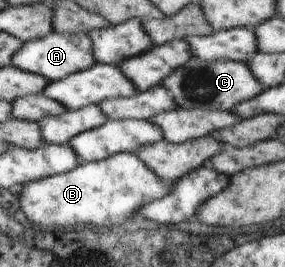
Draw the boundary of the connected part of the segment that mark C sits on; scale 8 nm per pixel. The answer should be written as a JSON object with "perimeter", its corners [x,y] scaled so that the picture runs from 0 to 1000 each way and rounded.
{"perimeter":[[[691,213],[670,217],[642,255],[621,255],[614,270],[600,270],[600,285],[586,285],[565,318],[607,352],[621,401],[719,412],[811,416],[832,390],[867,382],[930,337],[923,315],[881,277],[863,236],[723,228]]]}

